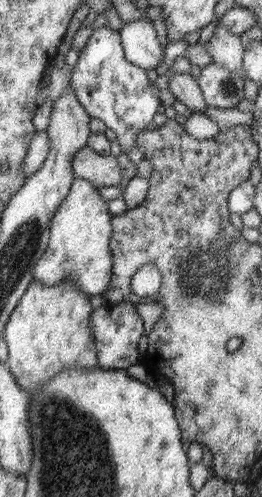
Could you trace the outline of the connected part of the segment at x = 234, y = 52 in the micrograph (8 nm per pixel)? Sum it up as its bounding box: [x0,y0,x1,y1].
[203,26,245,78]

